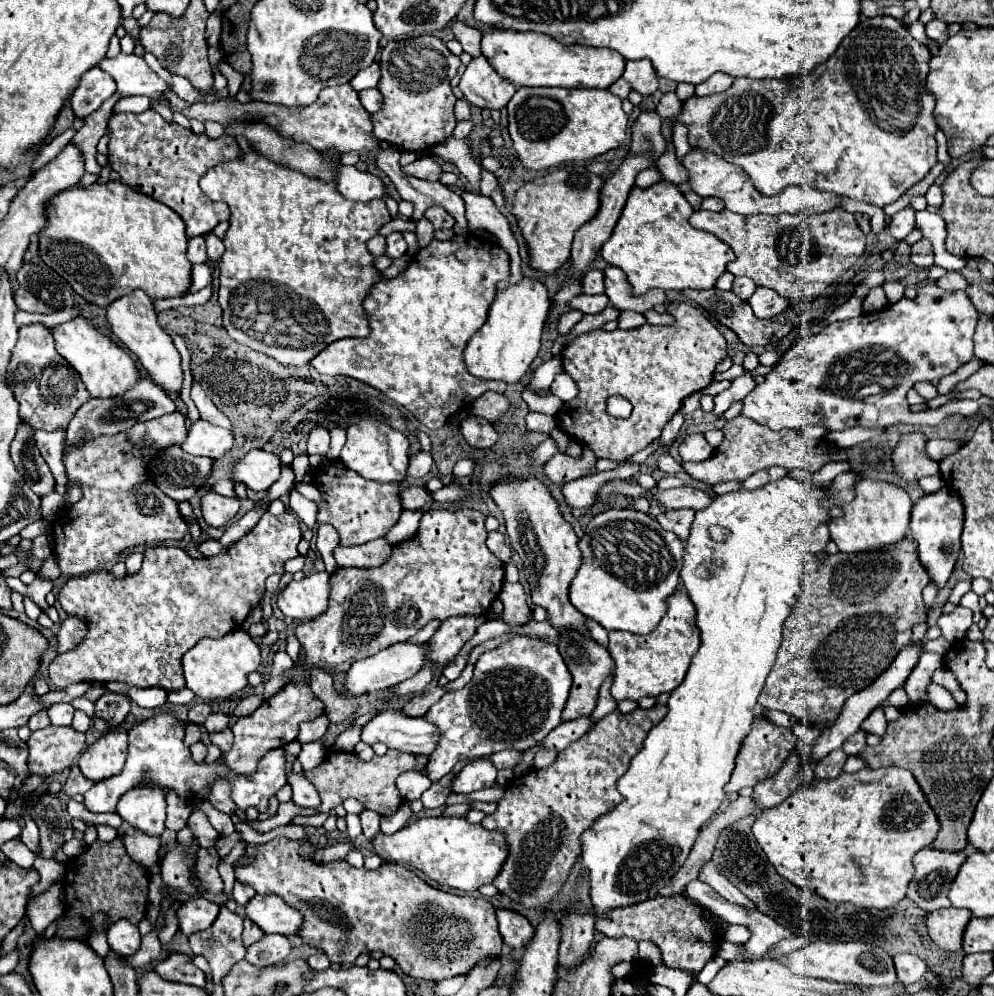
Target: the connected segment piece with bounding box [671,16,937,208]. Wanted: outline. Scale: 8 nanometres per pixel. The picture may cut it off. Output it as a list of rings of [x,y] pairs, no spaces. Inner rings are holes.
[[[875,16],[875,18],[865,18],[861,20],[855,30],[843,38],[841,48],[823,64],[811,70],[805,76],[795,76],[795,78],[785,78],[785,80],[751,80],[751,78],[735,78],[733,86],[727,88],[725,92],[711,94],[711,96],[691,96],[689,100],[683,102],[681,112],[673,118],[671,124],[681,124],[687,126],[689,130],[689,144],[695,148],[703,148],[707,152],[713,152],[721,156],[723,160],[743,168],[751,182],[755,184],[755,190],[761,192],[763,196],[775,196],[779,194],[785,186],[789,184],[801,184],[805,188],[817,188],[817,190],[827,190],[835,192],[839,196],[849,196],[853,200],[861,200],[867,204],[875,204],[879,208],[895,202],[907,188],[915,186],[919,180],[927,176],[927,172],[937,164],[937,142],[935,142],[935,118],[933,118],[933,108],[935,108],[935,96],[927,92],[927,72],[929,72],[929,60],[931,52],[925,44],[917,42],[909,30],[895,20],[893,16]]]

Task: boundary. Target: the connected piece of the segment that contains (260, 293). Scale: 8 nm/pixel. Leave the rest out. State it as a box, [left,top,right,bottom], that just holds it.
[199,138,391,366]

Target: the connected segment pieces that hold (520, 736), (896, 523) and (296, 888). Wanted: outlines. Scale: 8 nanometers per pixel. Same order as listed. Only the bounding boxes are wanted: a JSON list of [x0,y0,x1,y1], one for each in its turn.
[[422,634,573,809],[829,478,911,552],[235,838,503,980]]

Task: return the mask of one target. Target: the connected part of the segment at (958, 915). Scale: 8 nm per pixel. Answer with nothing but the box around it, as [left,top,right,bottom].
[927,908,971,952]

